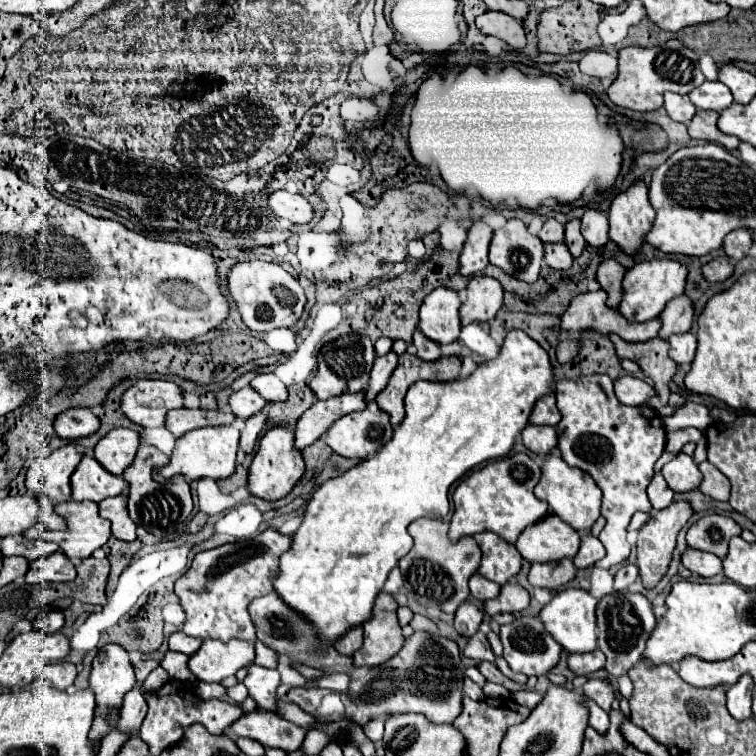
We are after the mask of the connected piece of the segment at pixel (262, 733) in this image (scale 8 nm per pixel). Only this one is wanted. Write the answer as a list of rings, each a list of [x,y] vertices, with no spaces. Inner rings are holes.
[[[259,709],[245,713],[229,727],[229,733],[237,737],[251,737],[265,747],[279,747],[285,751],[297,751],[309,729],[297,727],[275,713],[259,713]]]

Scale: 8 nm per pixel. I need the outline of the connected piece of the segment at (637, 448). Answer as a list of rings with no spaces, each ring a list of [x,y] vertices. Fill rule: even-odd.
[[[585,375],[575,381],[561,379],[561,381],[557,381],[557,389],[555,389],[557,409],[561,411],[561,421],[557,425],[561,457],[565,459],[567,465],[589,473],[603,491],[601,515],[605,517],[607,525],[601,531],[599,541],[605,545],[607,555],[595,563],[595,567],[601,567],[601,569],[621,565],[629,557],[631,545],[627,541],[627,527],[629,527],[629,521],[635,511],[651,511],[653,509],[647,499],[647,485],[653,477],[653,465],[665,449],[665,429],[663,429],[661,417],[655,409],[623,405],[615,397],[609,399],[605,391],[613,391],[613,383],[611,383],[611,379],[605,379],[601,375]]]

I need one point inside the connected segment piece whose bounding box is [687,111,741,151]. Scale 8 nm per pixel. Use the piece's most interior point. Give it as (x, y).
(703, 126)

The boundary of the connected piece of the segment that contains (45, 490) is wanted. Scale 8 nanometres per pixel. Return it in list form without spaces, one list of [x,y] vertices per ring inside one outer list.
[[[71,441],[61,449],[55,449],[49,455],[35,459],[25,479],[27,493],[33,491],[35,497],[49,497],[55,503],[69,501],[71,499],[69,477],[73,469],[79,465],[81,457],[83,455],[77,449],[77,443]]]

